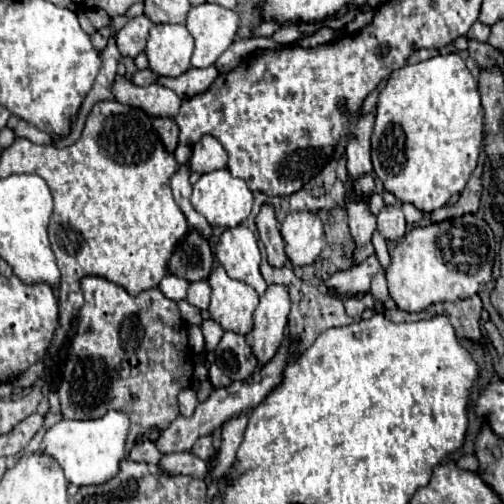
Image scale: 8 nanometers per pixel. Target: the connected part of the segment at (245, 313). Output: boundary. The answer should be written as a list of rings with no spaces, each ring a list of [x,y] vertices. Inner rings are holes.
[[[222,267],[210,273],[208,283],[212,287],[208,307],[212,319],[218,321],[224,331],[248,335],[254,327],[252,315],[258,305],[258,293],[250,285],[230,279]]]

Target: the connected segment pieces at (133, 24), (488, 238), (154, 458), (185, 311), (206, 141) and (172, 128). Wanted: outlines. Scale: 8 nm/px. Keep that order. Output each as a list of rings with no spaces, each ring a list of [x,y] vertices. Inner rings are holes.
[[[140,15],[140,17],[134,17],[130,19],[118,33],[118,51],[120,55],[124,57],[136,57],[140,51],[146,49],[146,41],[148,41],[148,33],[150,29],[154,27],[154,23],[146,17],[146,15]]]
[[[468,213],[458,219],[416,227],[396,245],[392,253],[392,265],[386,271],[390,297],[402,311],[408,313],[422,311],[438,301],[460,301],[478,293],[492,279],[492,263],[494,263],[494,237],[490,225],[480,215]]]
[[[152,441],[138,443],[130,451],[130,461],[136,461],[136,463],[158,463],[160,457],[162,457],[162,453],[158,453],[158,449]]]
[[[180,301],[180,303],[178,303],[178,309],[180,309],[180,313],[182,313],[182,317],[184,317],[184,321],[186,321],[188,325],[198,325],[198,327],[202,327],[202,317],[200,317],[200,309],[198,309],[198,307],[190,305],[188,301]]]
[[[204,135],[198,143],[192,145],[192,157],[190,157],[190,169],[196,173],[210,173],[214,169],[226,169],[228,167],[228,153],[220,145],[220,141],[212,135]]]
[[[162,119],[162,127],[160,127],[160,137],[166,145],[166,149],[170,149],[170,153],[176,149],[178,145],[178,125],[172,119]]]

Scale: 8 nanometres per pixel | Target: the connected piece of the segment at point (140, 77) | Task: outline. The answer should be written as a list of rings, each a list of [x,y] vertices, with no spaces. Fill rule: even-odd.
[[[144,69],[144,71],[138,71],[138,73],[132,77],[132,83],[146,87],[146,85],[158,83],[158,77],[160,77],[160,75],[158,75],[158,73],[154,73],[152,69]]]

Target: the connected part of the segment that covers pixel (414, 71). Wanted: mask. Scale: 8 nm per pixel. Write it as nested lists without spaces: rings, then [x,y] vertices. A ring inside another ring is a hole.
[[[458,53],[436,55],[416,65],[404,65],[390,75],[378,97],[376,123],[372,131],[374,173],[384,183],[384,189],[400,203],[412,203],[422,213],[432,213],[466,187],[480,157],[482,125],[484,117],[476,79],[470,75]]]

